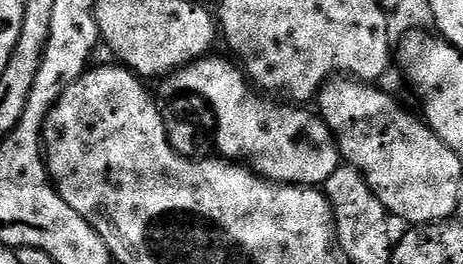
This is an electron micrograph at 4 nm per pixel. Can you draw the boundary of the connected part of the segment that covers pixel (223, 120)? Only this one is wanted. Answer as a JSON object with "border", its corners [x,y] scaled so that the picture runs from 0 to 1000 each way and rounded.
{"border":[[[449,216],[430,223],[423,239],[413,239],[404,254],[393,254],[380,269],[376,284],[367,288],[365,314],[369,314],[369,345],[378,352],[410,352],[417,360],[432,360],[434,371],[451,394],[464,432],[464,557],[471,583],[492,610],[523,610],[531,629],[540,633],[553,663],[564,663],[572,678],[583,678],[590,693],[609,693],[633,708],[689,708],[704,693],[706,678],[717,655],[737,629],[737,591],[732,583],[732,553],[724,542],[724,515],[698,462],[695,447],[678,417],[657,413],[646,398],[622,398],[611,383],[596,383],[592,371],[579,367],[575,356],[562,352],[538,311],[531,280],[497,220],[464,223],[467,216]]]}

